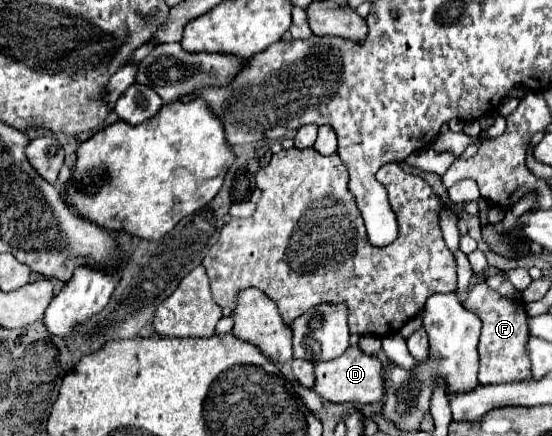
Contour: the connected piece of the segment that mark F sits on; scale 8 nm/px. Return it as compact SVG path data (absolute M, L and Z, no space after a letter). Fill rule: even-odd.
M481 282L469 290L469 296L463 302L463 306L467 310L475 312L483 322L481 340L477 346L479 383L483 385L503 384L531 378L531 366L529 366L529 358L525 354L525 342L529 338L529 328L525 322L527 320L525 308L521 304L515 304L515 302L499 296L495 290L487 288L485 282Z

